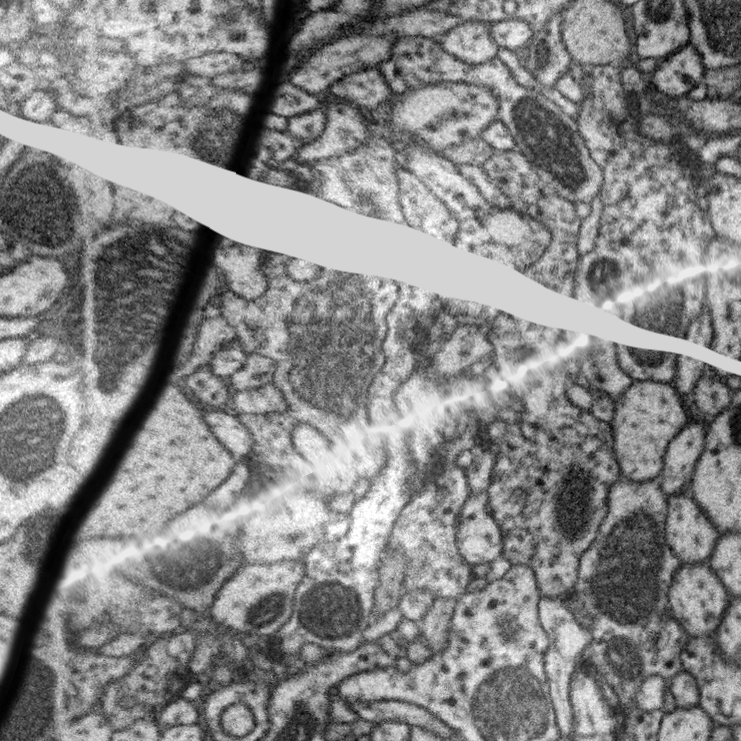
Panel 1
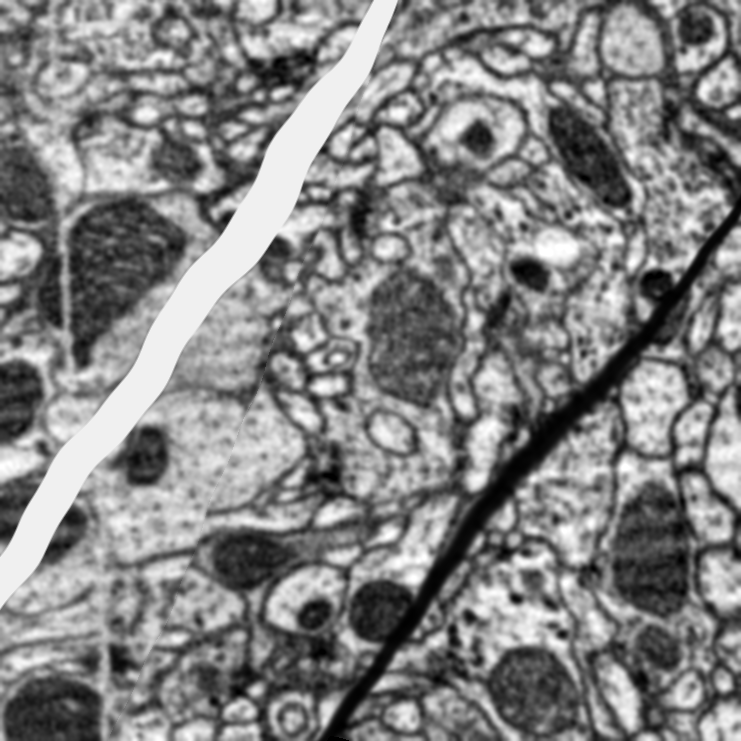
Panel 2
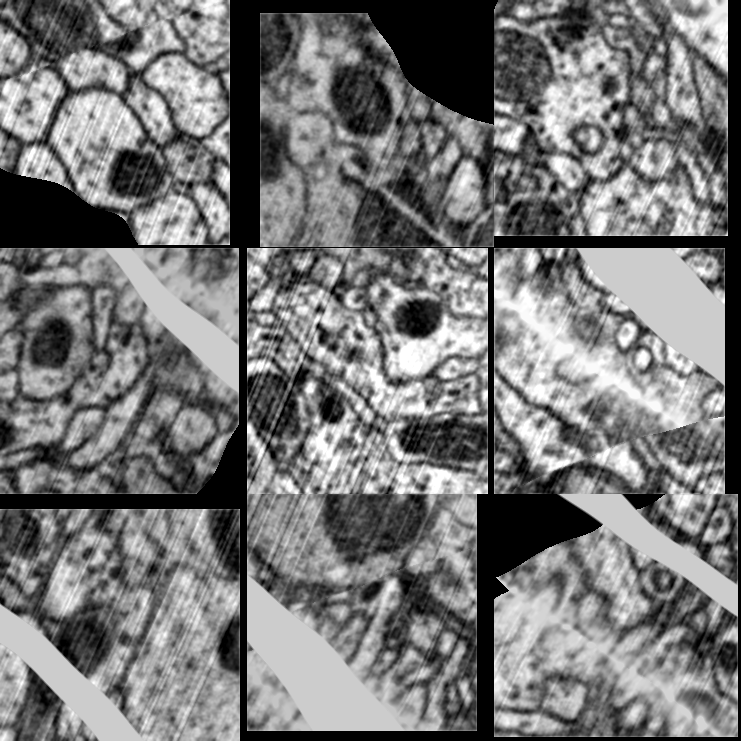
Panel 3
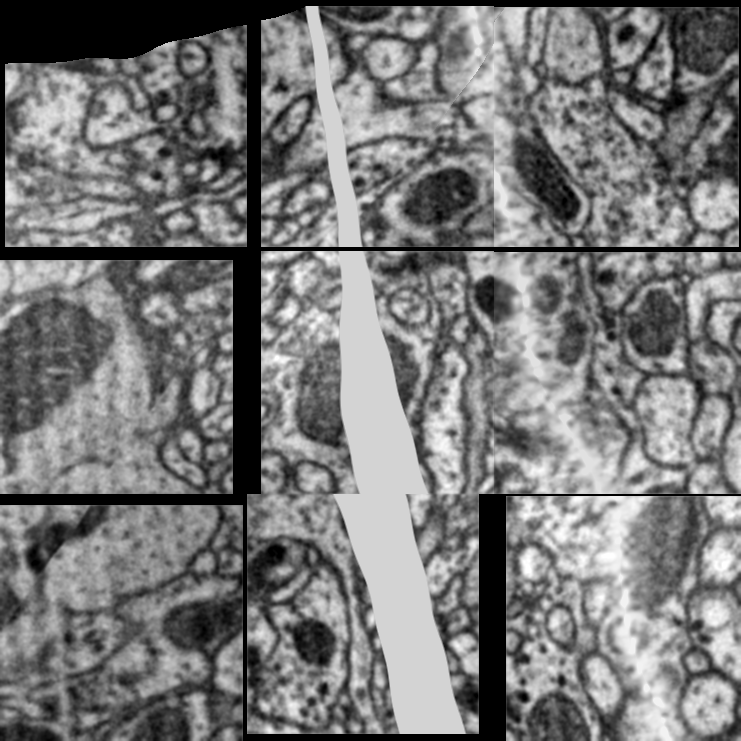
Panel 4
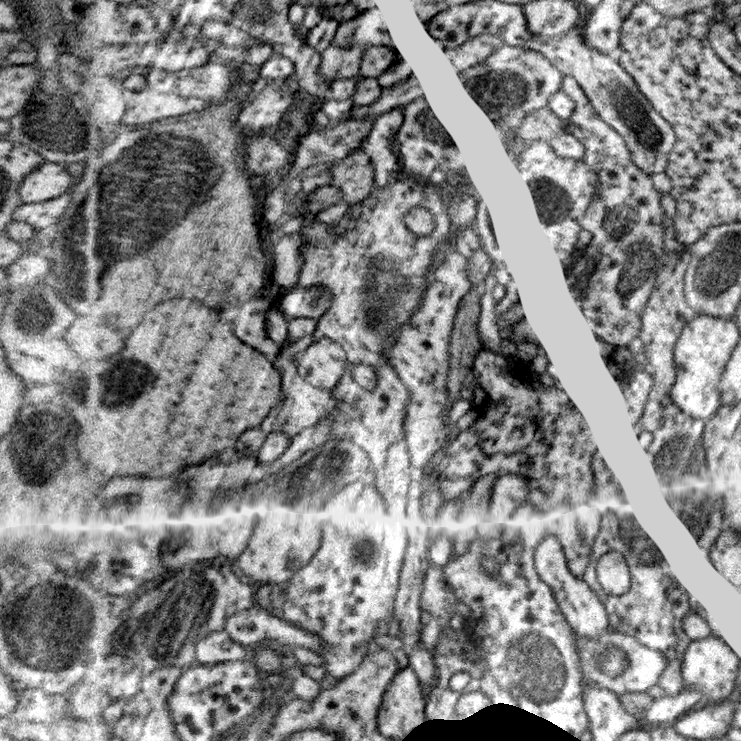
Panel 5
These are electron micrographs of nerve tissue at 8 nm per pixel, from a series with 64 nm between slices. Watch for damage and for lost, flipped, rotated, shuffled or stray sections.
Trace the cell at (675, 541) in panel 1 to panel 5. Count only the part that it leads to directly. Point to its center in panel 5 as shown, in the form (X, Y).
(731, 457)

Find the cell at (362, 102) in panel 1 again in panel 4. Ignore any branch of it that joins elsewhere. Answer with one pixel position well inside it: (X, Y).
(312, 193)

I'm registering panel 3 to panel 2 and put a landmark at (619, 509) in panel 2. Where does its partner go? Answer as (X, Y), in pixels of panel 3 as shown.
(97, 11)

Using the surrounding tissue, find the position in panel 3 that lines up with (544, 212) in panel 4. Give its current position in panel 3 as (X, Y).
(418, 417)

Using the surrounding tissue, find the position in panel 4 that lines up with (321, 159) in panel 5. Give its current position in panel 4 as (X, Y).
(208, 312)

